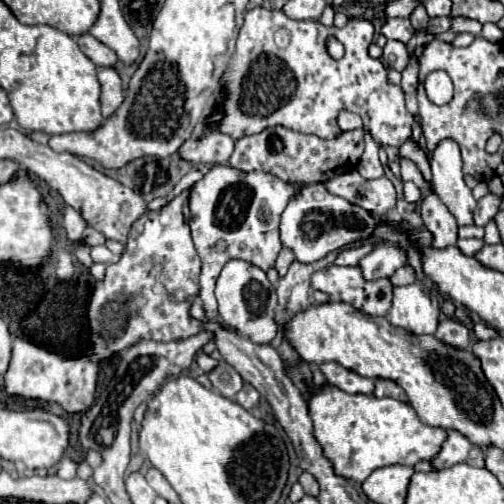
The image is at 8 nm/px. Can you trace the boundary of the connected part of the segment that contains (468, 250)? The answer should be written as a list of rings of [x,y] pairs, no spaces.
[[[459,239],[455,245],[457,245],[457,249],[459,249],[463,255],[473,257],[473,255],[483,247],[483,241],[481,241],[481,239]]]

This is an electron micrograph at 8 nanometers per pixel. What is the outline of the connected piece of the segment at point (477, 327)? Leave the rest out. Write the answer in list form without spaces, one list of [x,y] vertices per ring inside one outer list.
[[[479,321],[479,323],[475,323],[475,325],[473,325],[473,341],[493,339],[493,337],[497,337],[497,333],[495,333],[491,327],[487,327],[483,321]]]

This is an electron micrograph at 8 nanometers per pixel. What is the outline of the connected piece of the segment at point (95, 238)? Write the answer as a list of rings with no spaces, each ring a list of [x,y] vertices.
[[[87,225],[85,231],[83,231],[83,241],[93,247],[93,245],[103,245],[105,243],[105,237],[99,231],[91,229],[91,225]]]

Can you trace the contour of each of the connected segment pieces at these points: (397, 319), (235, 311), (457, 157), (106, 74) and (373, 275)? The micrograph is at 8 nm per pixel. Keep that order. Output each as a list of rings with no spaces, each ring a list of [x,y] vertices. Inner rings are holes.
[[[423,283],[395,287],[393,307],[387,313],[391,325],[409,331],[411,335],[433,335],[439,323],[437,295]]]
[[[229,261],[219,279],[217,279],[217,303],[219,303],[219,317],[233,325],[241,335],[247,335],[255,343],[267,345],[275,333],[277,333],[277,323],[275,323],[275,305],[277,305],[277,295],[275,287],[269,283],[267,275],[263,269],[247,263],[247,261]]]
[[[445,139],[433,151],[431,161],[433,189],[437,197],[447,205],[449,213],[457,219],[457,225],[473,225],[475,199],[471,189],[463,181],[461,153],[455,141]]]
[[[101,67],[97,73],[97,79],[101,83],[101,113],[103,117],[109,117],[123,101],[123,87],[117,71],[113,67]]]
[[[385,243],[359,261],[363,277],[369,281],[391,277],[403,265],[407,265],[407,253],[397,243]]]

